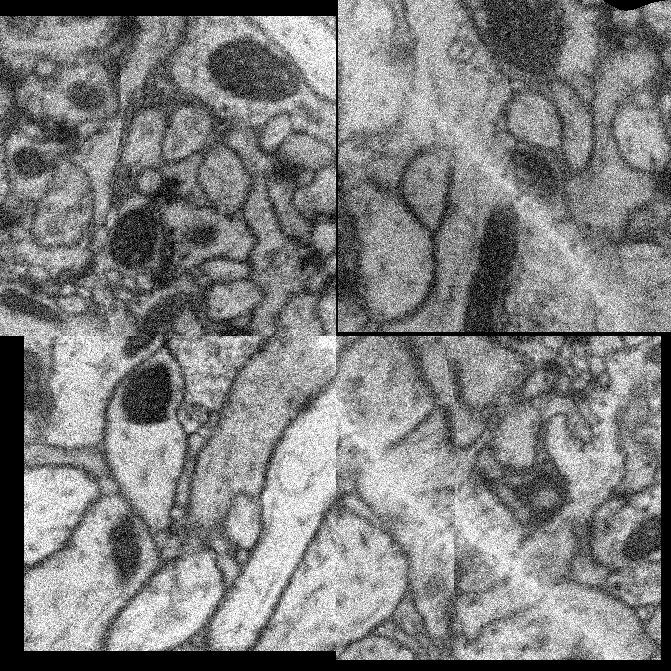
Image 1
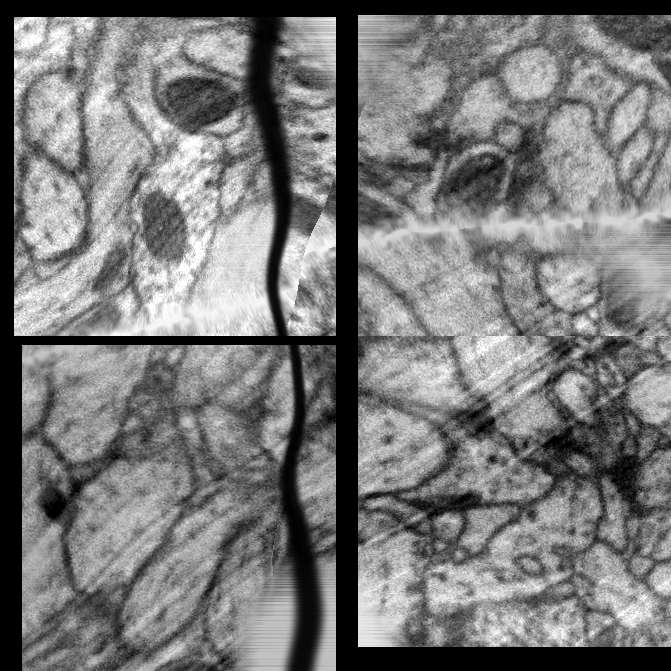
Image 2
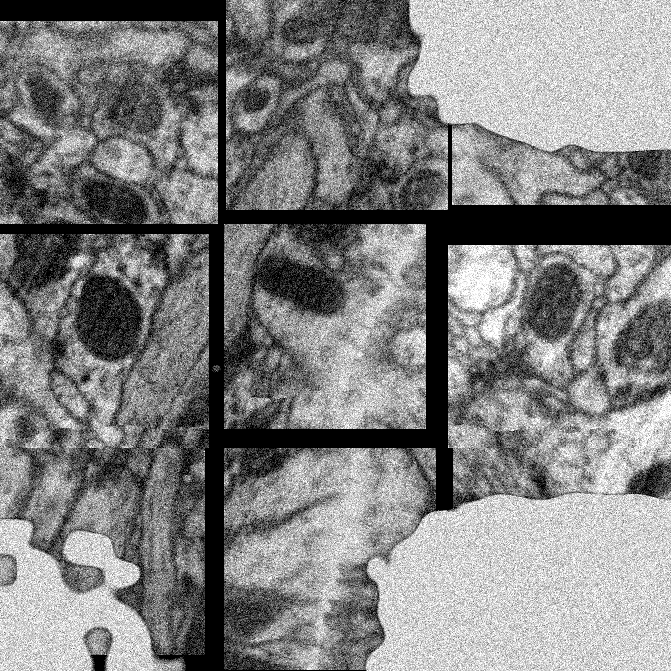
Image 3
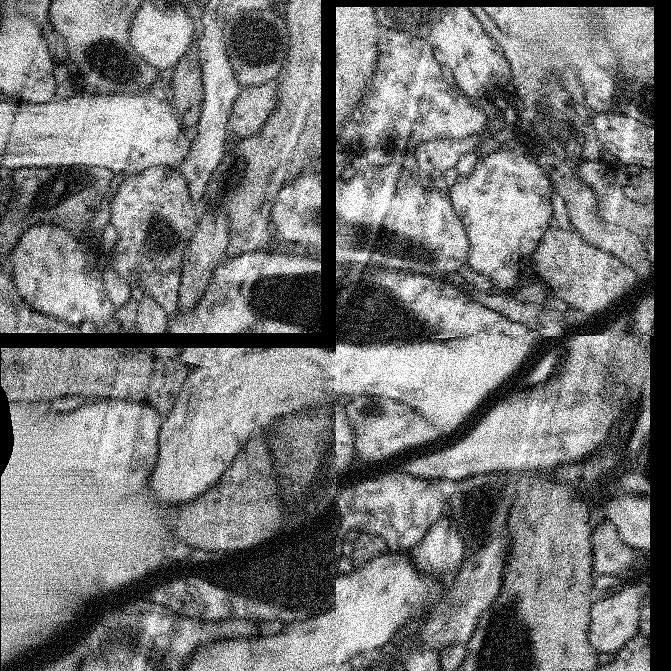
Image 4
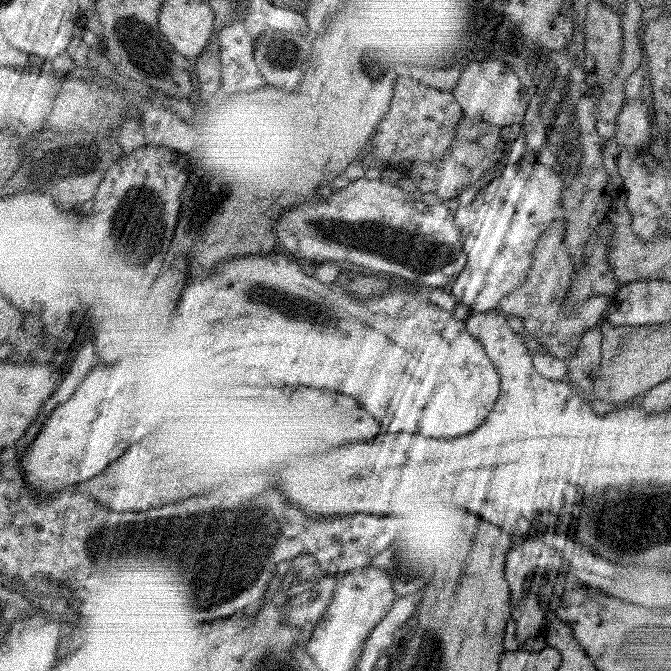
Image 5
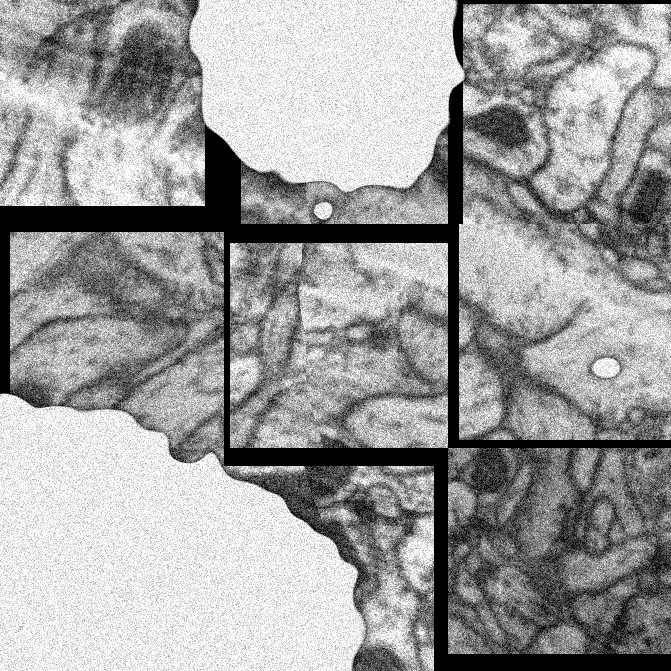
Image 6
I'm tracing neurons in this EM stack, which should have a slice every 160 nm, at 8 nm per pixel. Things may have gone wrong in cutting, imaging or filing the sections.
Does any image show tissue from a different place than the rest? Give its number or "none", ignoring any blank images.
none

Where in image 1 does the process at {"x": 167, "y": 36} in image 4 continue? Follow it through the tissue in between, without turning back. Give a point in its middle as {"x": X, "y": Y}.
{"x": 536, "y": 118}

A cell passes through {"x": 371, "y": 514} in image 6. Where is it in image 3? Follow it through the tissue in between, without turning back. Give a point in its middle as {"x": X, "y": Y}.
{"x": 364, "y": 595}

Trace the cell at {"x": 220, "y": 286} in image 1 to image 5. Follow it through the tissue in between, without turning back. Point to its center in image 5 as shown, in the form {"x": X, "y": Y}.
{"x": 503, "y": 225}

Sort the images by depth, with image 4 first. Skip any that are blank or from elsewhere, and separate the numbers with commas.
4, 5, 6, 3, 2, 1

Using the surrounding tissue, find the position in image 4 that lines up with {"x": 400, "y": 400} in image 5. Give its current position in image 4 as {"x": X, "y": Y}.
{"x": 471, "y": 396}

